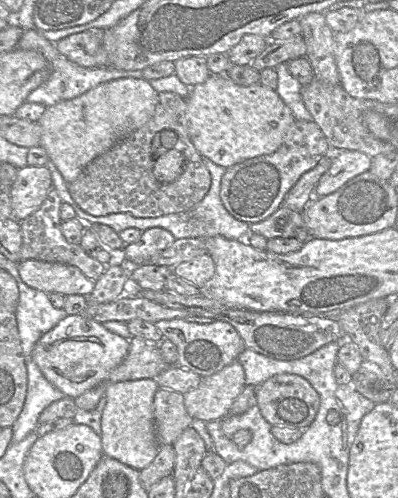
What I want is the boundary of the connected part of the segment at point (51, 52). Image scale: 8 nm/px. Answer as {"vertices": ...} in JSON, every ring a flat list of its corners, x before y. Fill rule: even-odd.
{"vertices":[[36,29,24,31,17,44,17,48,22,50,35,50,41,53,50,64,51,74,49,78,33,90,26,99,27,102,42,104,45,107,55,105,61,101,74,99,108,81,120,78,144,79,141,70,126,71,107,67,87,68,71,62,57,50,54,43,46,40]]}

